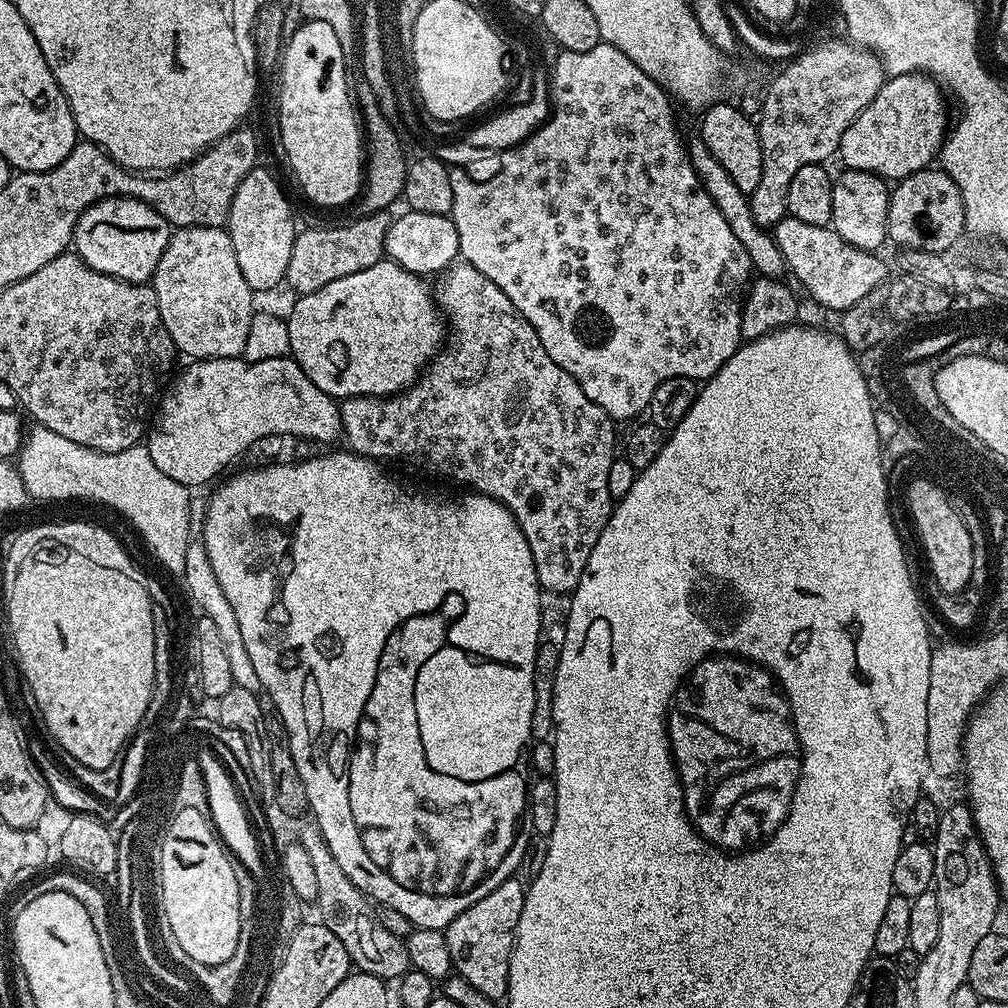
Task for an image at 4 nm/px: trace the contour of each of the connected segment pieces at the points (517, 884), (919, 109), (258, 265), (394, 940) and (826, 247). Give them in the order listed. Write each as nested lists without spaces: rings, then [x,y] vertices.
[[[515,878],[502,882],[502,886],[494,886],[486,898],[478,898],[478,902],[462,910],[462,914],[443,929],[455,975],[466,978],[470,986],[475,986],[481,994],[486,994],[486,998],[497,1002],[508,995],[510,958],[516,941],[518,918],[522,918],[525,891],[522,882]]]
[[[923,74],[885,79],[884,85],[880,87],[870,106],[866,106],[866,110],[862,110],[858,118],[854,118],[846,134],[842,134],[838,160],[844,163],[845,169],[872,172],[875,176],[883,176],[889,182],[899,182],[910,174],[929,167],[939,157],[940,149],[944,147],[946,129],[950,124],[944,100],[946,101],[945,93],[941,91],[936,81]]]
[[[263,166],[252,168],[250,174],[242,178],[238,194],[234,194],[234,202],[230,206],[226,229],[233,240],[238,270],[242,270],[253,293],[285,283],[298,225],[292,217],[291,202],[284,197],[279,182]]]
[[[308,822],[298,836],[298,843],[307,851],[310,862],[314,865],[314,874],[317,875],[318,894],[314,902],[318,906],[319,921],[332,934],[337,935],[338,940],[346,947],[353,965],[359,971],[383,980],[402,977],[411,967],[405,939],[388,932],[384,927],[375,905],[343,873],[342,866],[334,858],[334,854],[330,853],[320,829]]]
[[[785,216],[774,228],[776,245],[782,250],[787,267],[796,275],[795,283],[805,288],[824,308],[843,314],[854,302],[862,302],[866,294],[886,280],[884,264],[876,252],[850,246],[831,226],[810,226],[798,218]]]

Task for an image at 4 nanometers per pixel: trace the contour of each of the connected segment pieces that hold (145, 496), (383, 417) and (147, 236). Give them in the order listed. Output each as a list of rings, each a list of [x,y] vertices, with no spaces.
[[[32,426],[23,437],[18,453],[18,467],[22,474],[22,482],[33,501],[93,500],[96,504],[105,504],[106,507],[121,512],[140,531],[140,536],[148,543],[149,550],[176,575],[176,578],[183,577],[186,570],[186,550],[190,543],[188,531],[192,528],[192,500],[188,497],[190,492],[182,482],[176,482],[158,470],[147,447],[137,446],[121,452],[99,452],[80,446],[78,442],[70,442],[70,438],[62,438],[62,434],[54,434],[54,430],[49,428]]]
[[[457,262],[447,269],[436,282],[434,299],[451,328],[450,339],[446,347],[435,360],[429,363],[412,387],[405,388],[404,391],[397,392],[394,396],[349,396],[341,399],[339,407],[343,439],[345,441],[348,439],[347,447],[360,456],[368,456],[377,462],[401,460],[402,463],[409,464],[412,468],[421,468],[424,472],[433,472],[436,476],[445,476],[446,479],[457,480],[460,484],[472,484],[468,486],[484,496],[505,504],[514,514],[522,534],[526,534],[526,542],[530,542],[530,554],[534,554],[534,566],[541,589],[545,593],[571,594],[586,570],[586,562],[590,558],[590,550],[594,550],[594,542],[598,542],[598,534],[602,534],[606,522],[612,517],[614,501],[608,489],[608,483],[610,482],[610,466],[618,452],[617,425],[612,417],[606,414],[606,410],[590,402],[590,398],[582,394],[582,386],[578,386],[578,382],[574,382],[574,378],[566,374],[566,370],[562,370],[562,366],[558,366],[554,358],[550,358],[550,354],[546,354],[546,346],[542,346],[534,326],[530,326],[530,322],[526,322],[526,318],[518,314],[510,298],[506,298],[506,294],[502,294],[502,290],[498,290],[498,286],[494,286],[494,282],[490,282],[490,278],[482,274],[482,270],[478,270],[473,264],[467,262]]]
[[[105,196],[96,204],[91,204],[85,212],[76,219],[76,229],[72,232],[71,247],[90,270],[98,270],[107,276],[125,280],[131,284],[148,284],[153,279],[153,272],[166,250],[173,229],[168,221],[162,218],[150,206],[132,196]]]

